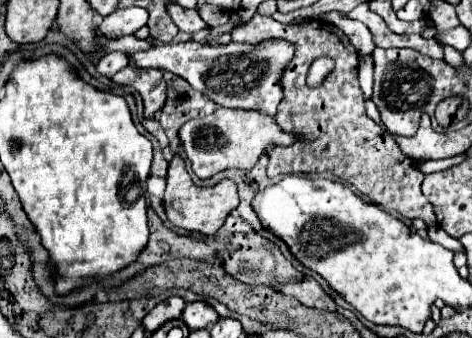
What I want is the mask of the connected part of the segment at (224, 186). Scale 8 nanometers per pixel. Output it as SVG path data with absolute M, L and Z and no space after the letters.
M179 155L173 157L173 161L169 163L169 173L167 173L167 189L165 189L165 213L169 217L169 221L175 227L187 229L187 231L197 231L203 235L215 235L221 225L225 223L227 215L237 209L239 205L239 195L235 189L235 183L225 179L221 183L217 183L215 187L197 187L189 173L185 171L185 163Z

